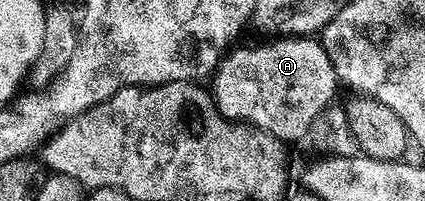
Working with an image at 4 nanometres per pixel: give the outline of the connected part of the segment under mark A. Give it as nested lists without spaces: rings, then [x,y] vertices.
[[[275,37],[270,41],[272,43],[259,43],[256,47],[236,46],[223,56],[223,60],[213,72],[215,84],[210,84],[209,87],[215,97],[215,108],[226,119],[250,123],[251,126],[259,127],[278,139],[306,140],[313,117],[317,117],[326,107],[332,106],[334,99],[331,98],[335,95],[335,87],[340,86],[339,78],[335,76],[333,65],[318,38]]]

